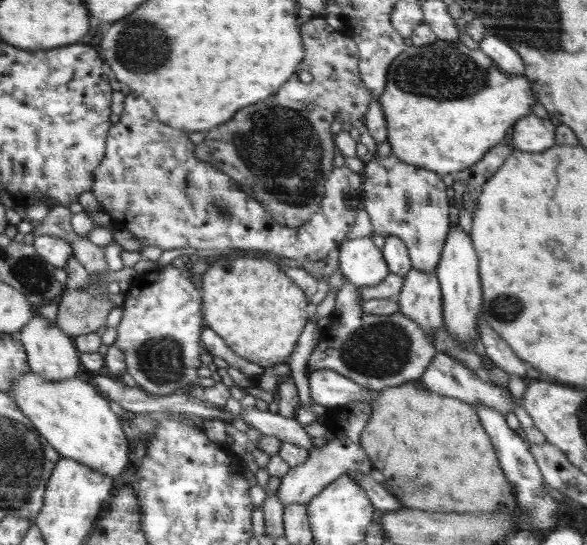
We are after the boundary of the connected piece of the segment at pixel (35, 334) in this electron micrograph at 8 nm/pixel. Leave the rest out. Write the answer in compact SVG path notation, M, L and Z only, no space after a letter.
M36 309L33 318L26 326L17 333L21 343L25 345L25 352L28 354L29 368L35 374L40 374L49 381L60 381L64 378L74 378L80 370L81 357L78 356L76 341L73 337L66 335L61 327L46 319Z

